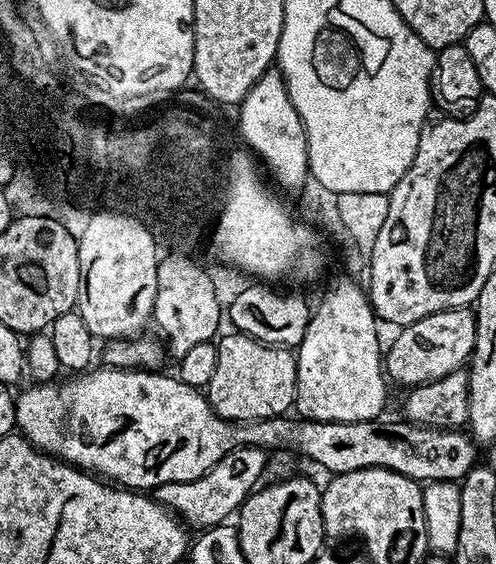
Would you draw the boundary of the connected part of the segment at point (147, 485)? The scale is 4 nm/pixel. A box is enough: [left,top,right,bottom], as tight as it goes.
[16,366,478,490]

